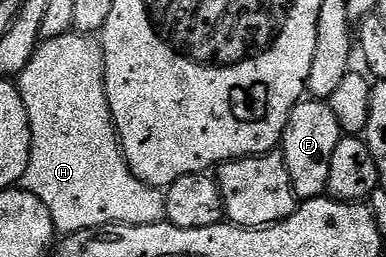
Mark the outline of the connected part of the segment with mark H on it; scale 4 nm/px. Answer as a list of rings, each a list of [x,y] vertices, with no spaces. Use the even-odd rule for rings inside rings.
[[[72,32],[40,41],[29,64],[19,73],[17,85],[31,129],[29,168],[25,168],[21,186],[49,208],[49,216],[60,235],[108,226],[156,226],[166,219],[164,191],[137,180],[123,158],[105,92],[103,43],[98,37]]]

